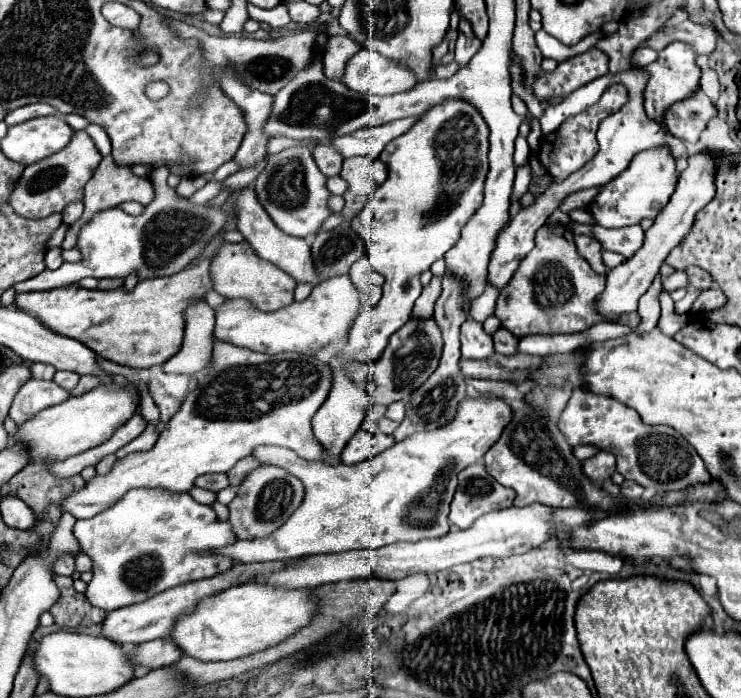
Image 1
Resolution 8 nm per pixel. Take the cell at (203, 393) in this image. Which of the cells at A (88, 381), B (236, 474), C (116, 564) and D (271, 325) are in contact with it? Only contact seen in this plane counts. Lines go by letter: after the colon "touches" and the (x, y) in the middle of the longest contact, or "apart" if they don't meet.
A: apart
B: touches (237, 461)
C: touches (127, 493)
D: touches (272, 354)

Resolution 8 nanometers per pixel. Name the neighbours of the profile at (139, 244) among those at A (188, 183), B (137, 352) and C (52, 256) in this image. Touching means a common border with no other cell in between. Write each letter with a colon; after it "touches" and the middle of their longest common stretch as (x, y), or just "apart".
A: touches (178, 194)
B: touches (47, 290)
C: touches (56, 268)

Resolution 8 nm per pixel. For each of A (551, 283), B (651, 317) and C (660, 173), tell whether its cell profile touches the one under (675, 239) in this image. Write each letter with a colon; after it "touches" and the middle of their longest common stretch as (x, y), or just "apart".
A: touches (598, 299)
B: touches (645, 292)
C: touches (669, 197)

